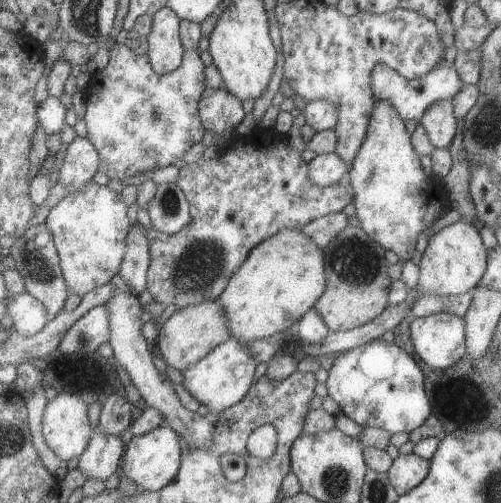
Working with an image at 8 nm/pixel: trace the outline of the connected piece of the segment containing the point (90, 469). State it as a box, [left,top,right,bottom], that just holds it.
[79,428,126,481]

